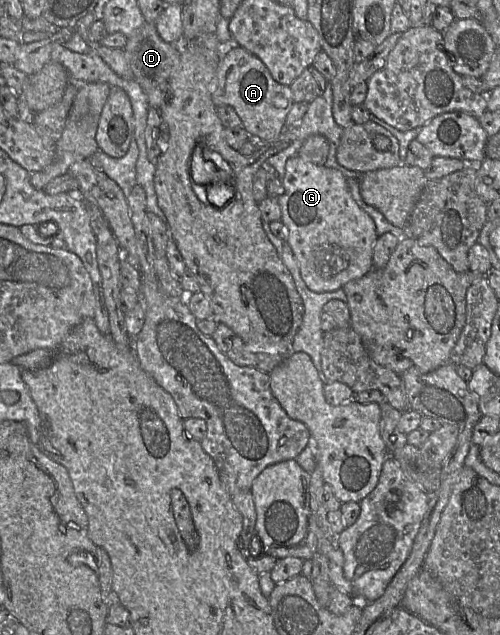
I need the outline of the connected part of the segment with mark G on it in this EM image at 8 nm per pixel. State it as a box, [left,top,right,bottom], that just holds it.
[277,154,378,293]

